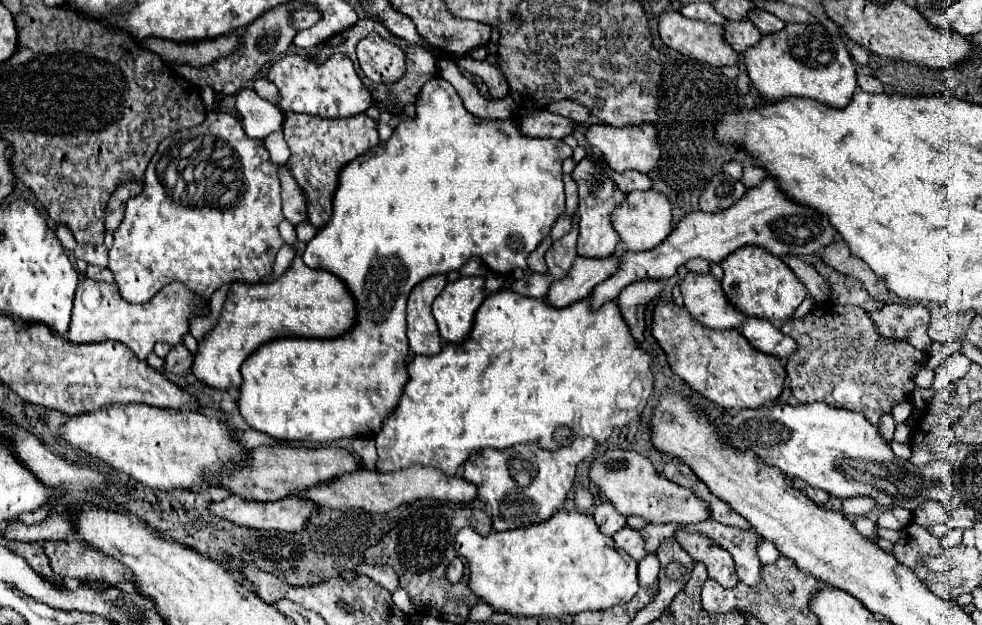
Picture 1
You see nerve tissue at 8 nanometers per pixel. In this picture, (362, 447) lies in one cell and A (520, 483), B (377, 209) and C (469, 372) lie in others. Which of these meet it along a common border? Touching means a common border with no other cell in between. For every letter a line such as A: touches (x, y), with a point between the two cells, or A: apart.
A: apart
B: touches (362, 435)
C: touches (376, 452)

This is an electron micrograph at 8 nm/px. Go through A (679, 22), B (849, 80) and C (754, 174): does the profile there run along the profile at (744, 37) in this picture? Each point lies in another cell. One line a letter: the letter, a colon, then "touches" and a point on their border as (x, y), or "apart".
A: touches (726, 40)
B: touches (752, 44)
C: apart

